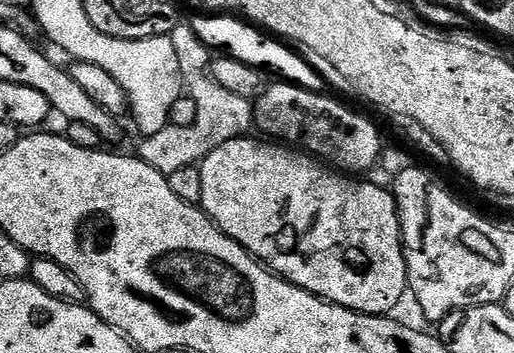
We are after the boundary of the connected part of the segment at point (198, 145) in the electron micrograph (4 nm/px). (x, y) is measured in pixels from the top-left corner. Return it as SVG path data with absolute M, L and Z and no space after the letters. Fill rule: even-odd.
M178 23L170 36L174 43L174 51L178 51L178 67L182 67L187 92L196 104L196 122L190 127L163 129L158 131L158 135L150 135L139 142L140 160L165 175L178 171L181 167L199 165L210 155L210 151L214 151L230 139L245 136L254 125L253 102L247 97L234 95L234 91L226 91L226 87L219 85L208 74L210 50L196 37L191 24Z

